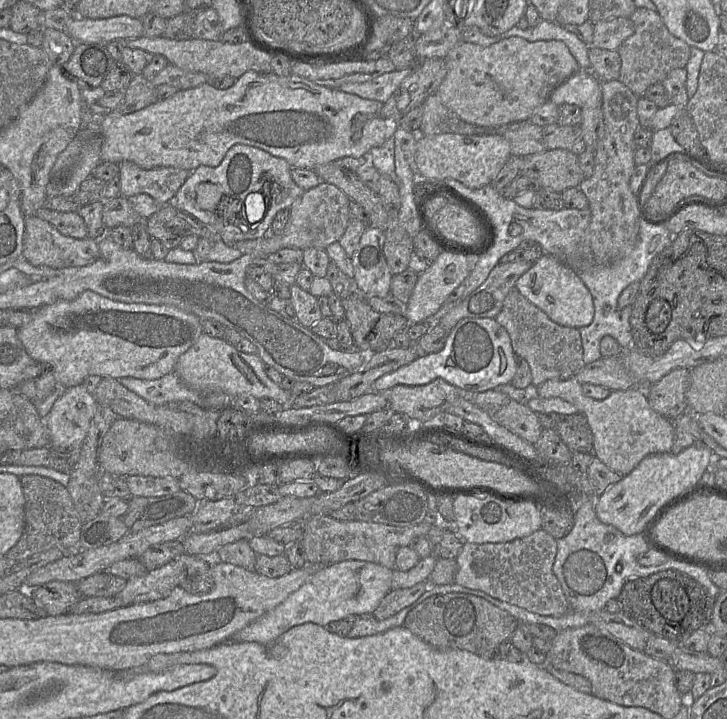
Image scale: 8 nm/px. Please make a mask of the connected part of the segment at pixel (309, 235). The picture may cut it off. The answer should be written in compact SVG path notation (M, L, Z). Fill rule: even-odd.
M321 181L317 186L305 190L292 204L289 209L289 219L281 233L239 241L233 247L242 254L248 254L254 258L267 257L283 248L325 249L333 242L339 241L344 234L350 221L349 203L349 197L341 189L331 183Z

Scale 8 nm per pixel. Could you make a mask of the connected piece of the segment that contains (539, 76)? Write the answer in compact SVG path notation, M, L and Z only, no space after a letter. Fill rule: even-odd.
M517 36L485 47L459 41L444 59L447 74L436 94L461 120L488 129L528 120L554 89L580 70L563 41L529 42Z

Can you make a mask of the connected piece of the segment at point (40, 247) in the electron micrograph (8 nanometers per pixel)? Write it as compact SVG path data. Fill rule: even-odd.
M36 216L25 218L22 256L34 266L51 268L84 267L92 264L99 256L99 246L95 239L86 237L75 239L64 236L49 222Z

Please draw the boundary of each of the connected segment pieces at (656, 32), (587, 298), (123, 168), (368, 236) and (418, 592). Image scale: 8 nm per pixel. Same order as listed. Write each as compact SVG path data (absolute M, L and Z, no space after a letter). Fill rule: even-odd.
M636 7L629 19L633 22L635 30L617 49L621 58L618 80L640 99L649 86L660 83L670 71L686 67L691 47L669 32L656 11Z
M544 253L516 281L515 288L555 323L572 328L588 326L594 316L593 299L578 274L561 260Z
M133 162L119 164L120 196L148 194L159 205L169 203L190 171L174 167L144 169Z
M367 225L351 256L356 292L363 297L384 297L390 294L393 274L383 253L384 241L383 229Z
M428 580L410 588L391 590L379 603L372 616L377 620L387 619L415 602L423 593L434 588Z

